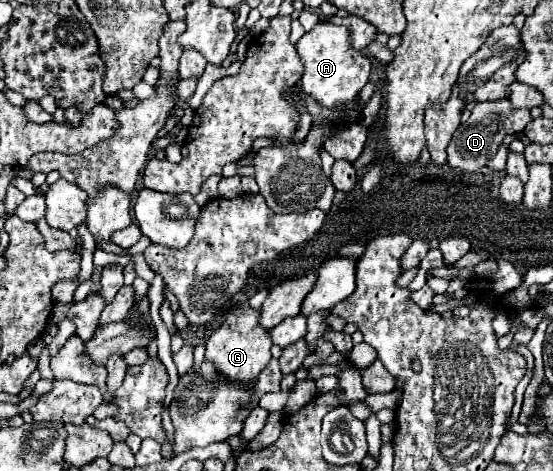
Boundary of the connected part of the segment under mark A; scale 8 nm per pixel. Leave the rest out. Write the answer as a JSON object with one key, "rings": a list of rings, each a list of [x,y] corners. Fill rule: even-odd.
{"rings":[[[316,24],[314,30],[306,32],[298,44],[296,50],[304,62],[304,76],[300,80],[300,88],[306,96],[314,98],[320,106],[324,108],[332,108],[332,106],[344,106],[348,102],[352,102],[360,90],[364,88],[364,84],[368,82],[370,76],[370,60],[350,48],[350,36],[346,32],[346,28],[338,28],[334,24]]]}

